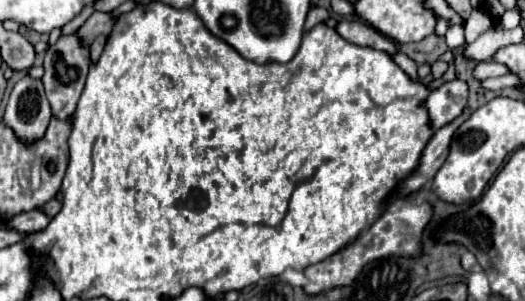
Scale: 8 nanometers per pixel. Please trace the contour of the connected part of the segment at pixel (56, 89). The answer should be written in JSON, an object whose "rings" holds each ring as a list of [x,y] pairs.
{"rings":[[[61,36],[57,40],[55,46],[51,46],[45,54],[45,62],[43,62],[43,86],[45,86],[45,94],[51,106],[51,114],[59,120],[67,120],[71,118],[71,114],[75,112],[77,100],[83,92],[85,86],[85,78],[89,72],[89,48],[83,48],[77,40],[77,36]]]}

